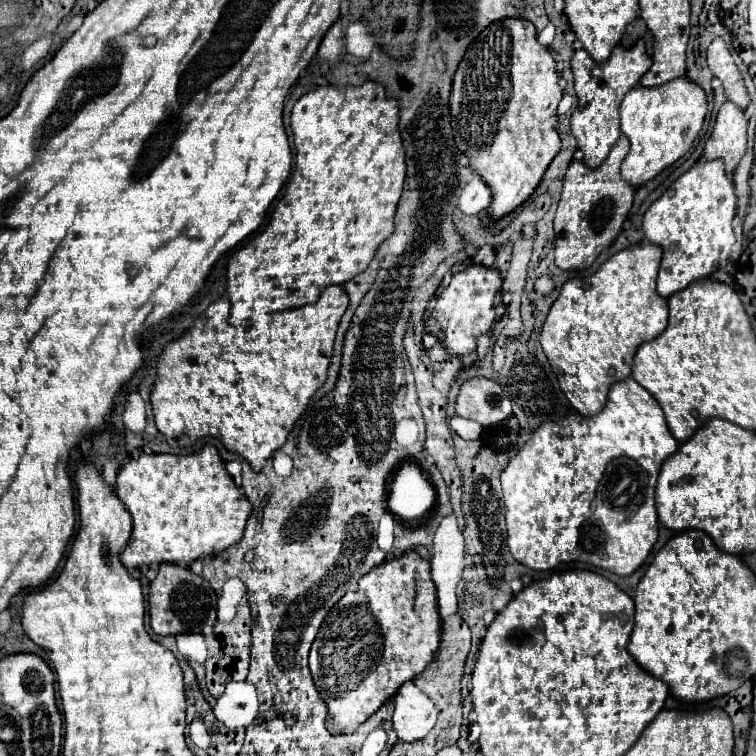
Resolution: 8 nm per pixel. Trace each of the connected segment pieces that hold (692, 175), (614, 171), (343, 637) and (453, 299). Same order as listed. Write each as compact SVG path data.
M703 158L689 172L685 172L681 178L677 178L673 182L673 186L659 200L655 200L649 206L649 210L643 216L643 234L651 244L661 246L661 250L663 250L663 260L661 260L659 278L657 278L657 292L663 298L669 298L669 296L685 290L695 280L707 278L729 258L731 246L735 244L735 232L731 226L735 208L737 208L735 188L727 178L721 160L707 162Z
M621 136L611 148L609 156L599 168L587 168L573 160L565 174L561 202L555 214L555 264L561 270L585 270L607 248L617 234L633 206L633 188L621 178L621 162L629 152L629 140Z
M405 552L401 558L373 568L359 580L359 590L347 592L325 616L311 646L309 670L317 692L327 704L327 730L351 734L373 716L407 680L415 680L439 650L439 612L435 606L435 584L431 582L429 560L419 552Z
M469 266L457 272L451 278L449 288L437 298L437 304L429 320L425 322L425 330L431 332L451 356L461 358L471 354L477 348L477 338L487 334L495 320L495 306L499 304L501 282L501 272L495 268Z

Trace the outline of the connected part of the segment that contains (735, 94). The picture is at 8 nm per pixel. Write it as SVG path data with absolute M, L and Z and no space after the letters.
M715 38L711 42L711 46L707 48L707 66L713 72L713 76L721 80L727 100L737 104L741 110L745 110L751 98L743 86L741 72L735 66L735 62L721 38Z

